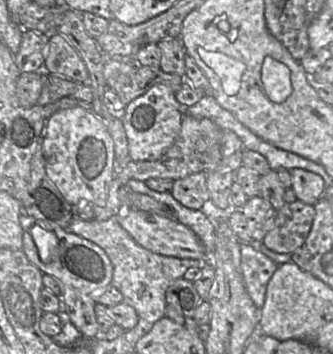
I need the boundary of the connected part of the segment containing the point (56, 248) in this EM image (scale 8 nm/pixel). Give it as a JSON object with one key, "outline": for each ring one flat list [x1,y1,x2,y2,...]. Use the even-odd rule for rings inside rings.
{"outline":[[22,212,19,217,23,229,22,250,27,259,43,274,57,279,62,286,62,310,65,320,69,320,84,336,100,336,94,306,98,292,111,285,113,266,107,254,95,243,62,228,52,229,40,220]]}

